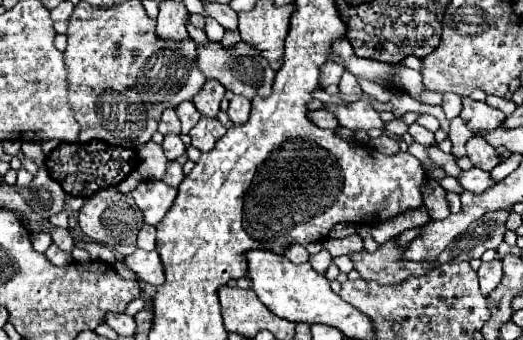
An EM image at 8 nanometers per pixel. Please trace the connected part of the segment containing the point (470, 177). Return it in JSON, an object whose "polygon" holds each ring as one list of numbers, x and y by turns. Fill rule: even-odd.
{"polygon":[[471,168,471,170,467,170,467,172,461,172,459,184,461,184,465,190,473,192,473,194,483,194,487,188,495,186,495,180,491,178,489,172,483,172,483,170,479,170,479,168]]}

